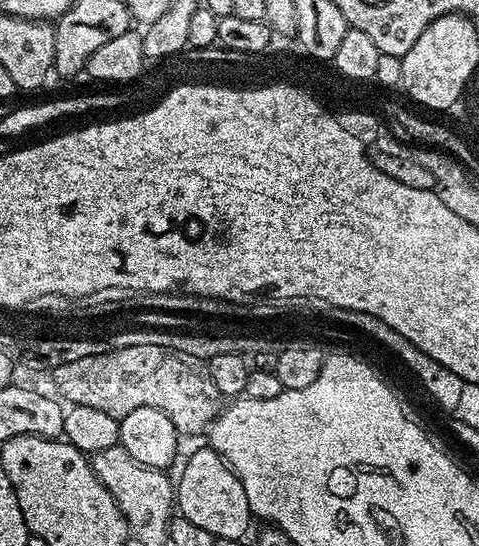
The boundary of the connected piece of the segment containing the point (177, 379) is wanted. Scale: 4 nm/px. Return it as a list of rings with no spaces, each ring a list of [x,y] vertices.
[[[133,346],[123,349],[123,360],[95,360],[95,364],[87,364],[87,372],[95,376],[95,380],[87,380],[87,388],[91,388],[91,392],[83,392],[83,396],[75,392],[75,396],[70,396],[66,403],[81,406],[93,404],[93,408],[97,410],[107,408],[105,414],[114,420],[123,420],[131,404],[137,404],[138,409],[152,406],[165,413],[179,434],[187,438],[201,433],[204,435],[223,409],[222,397],[213,384],[208,365],[191,352],[178,352],[165,346]]]

